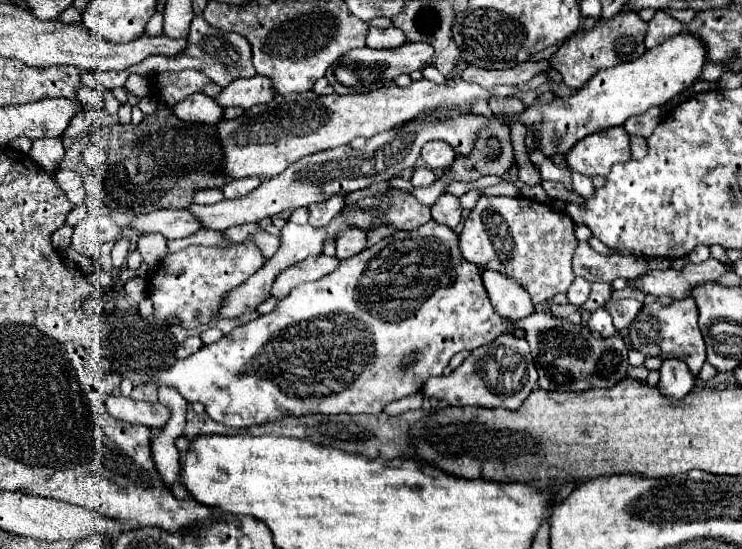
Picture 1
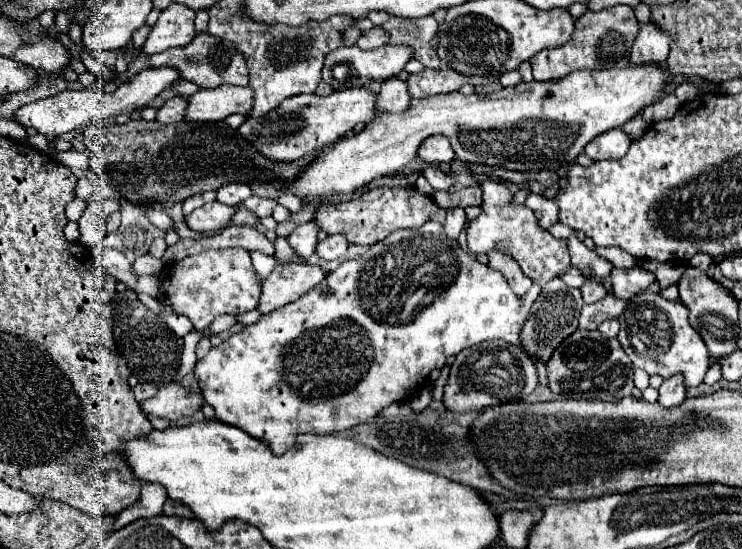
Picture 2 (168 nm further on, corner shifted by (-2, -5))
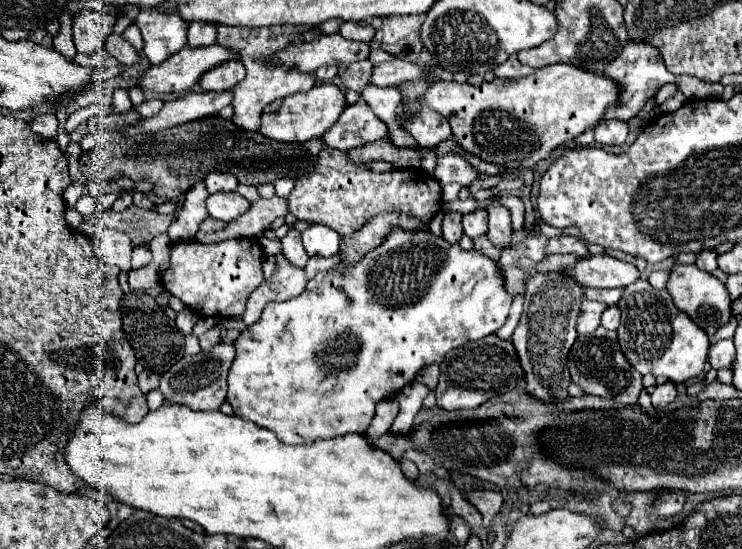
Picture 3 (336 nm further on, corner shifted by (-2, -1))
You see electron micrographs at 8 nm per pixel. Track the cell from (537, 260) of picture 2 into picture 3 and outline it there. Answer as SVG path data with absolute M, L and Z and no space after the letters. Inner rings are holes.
M484 210L470 212L462 218L462 226L464 226L464 234L472 240L478 236L484 236L488 230L488 214Z

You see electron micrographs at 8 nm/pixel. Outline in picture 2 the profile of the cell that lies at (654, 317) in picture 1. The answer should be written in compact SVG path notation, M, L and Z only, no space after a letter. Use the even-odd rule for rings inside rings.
M640 292L640 296L628 300L628 308L618 320L618 340L636 368L646 370L648 374L658 374L660 378L682 374L686 388L702 384L710 354L704 340L700 340L700 334L688 324L688 308L682 302L664 300L654 292Z

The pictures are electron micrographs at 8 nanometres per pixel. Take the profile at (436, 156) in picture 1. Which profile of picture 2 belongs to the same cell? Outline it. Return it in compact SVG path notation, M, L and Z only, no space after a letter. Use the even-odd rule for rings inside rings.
M428 136L428 140L424 140L424 144L420 144L418 148L418 156L426 162L436 162L436 160L454 160L454 152L452 146L448 142L446 136Z

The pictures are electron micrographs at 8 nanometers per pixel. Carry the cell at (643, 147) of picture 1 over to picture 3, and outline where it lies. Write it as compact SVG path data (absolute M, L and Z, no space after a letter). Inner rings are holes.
M630 40L626 44L626 50L612 64L608 64L608 70L604 70L604 74L614 78L622 88L620 104L612 112L608 112L608 116L604 116L604 118L622 120L622 122L628 122L630 118L634 118L642 110L642 106L660 90L660 86L664 86L668 82L676 84L676 80L678 80L678 76L674 76L666 70L664 60L660 58L660 52L656 46L644 44L644 42L634 42L634 40Z

